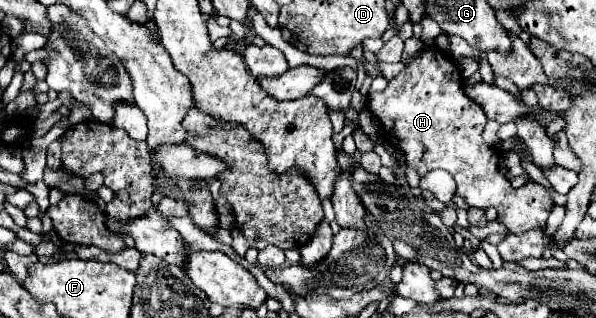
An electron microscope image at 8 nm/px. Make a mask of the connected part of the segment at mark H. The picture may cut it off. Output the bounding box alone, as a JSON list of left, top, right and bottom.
[367,47,555,235]

